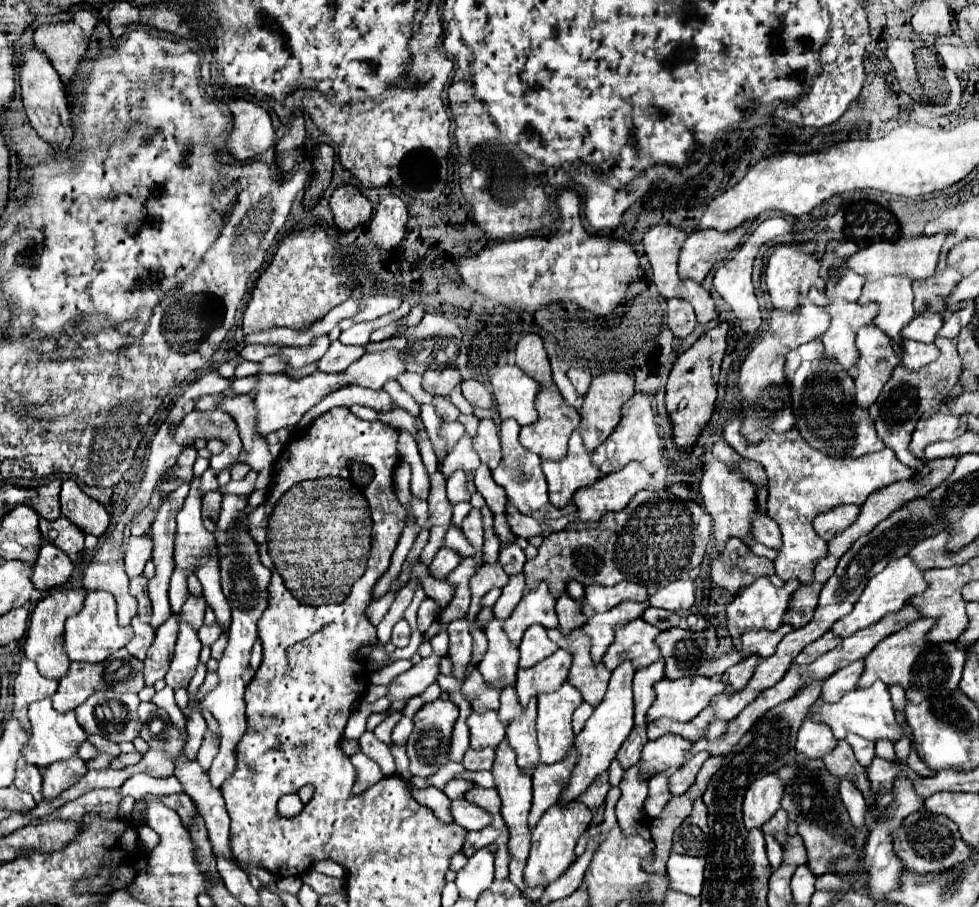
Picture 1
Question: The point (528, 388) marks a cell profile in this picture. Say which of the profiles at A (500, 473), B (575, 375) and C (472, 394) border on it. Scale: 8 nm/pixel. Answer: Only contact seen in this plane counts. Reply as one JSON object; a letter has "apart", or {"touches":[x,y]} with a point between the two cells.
{"A":{"touches":[513,419]},"B":"apart","C":{"touches":[491,395]}}

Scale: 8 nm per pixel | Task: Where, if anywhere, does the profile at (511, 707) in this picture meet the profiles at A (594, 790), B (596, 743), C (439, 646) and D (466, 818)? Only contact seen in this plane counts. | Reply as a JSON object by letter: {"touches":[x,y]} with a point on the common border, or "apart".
{"A":"apart","B":"apart","C":"apart","D":"apart"}

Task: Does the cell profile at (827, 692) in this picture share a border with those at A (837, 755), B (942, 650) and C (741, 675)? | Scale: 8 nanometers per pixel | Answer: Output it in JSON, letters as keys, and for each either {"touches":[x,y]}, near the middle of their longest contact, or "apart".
{"A":"apart","B":{"touches":[860,673]},"C":"apart"}

